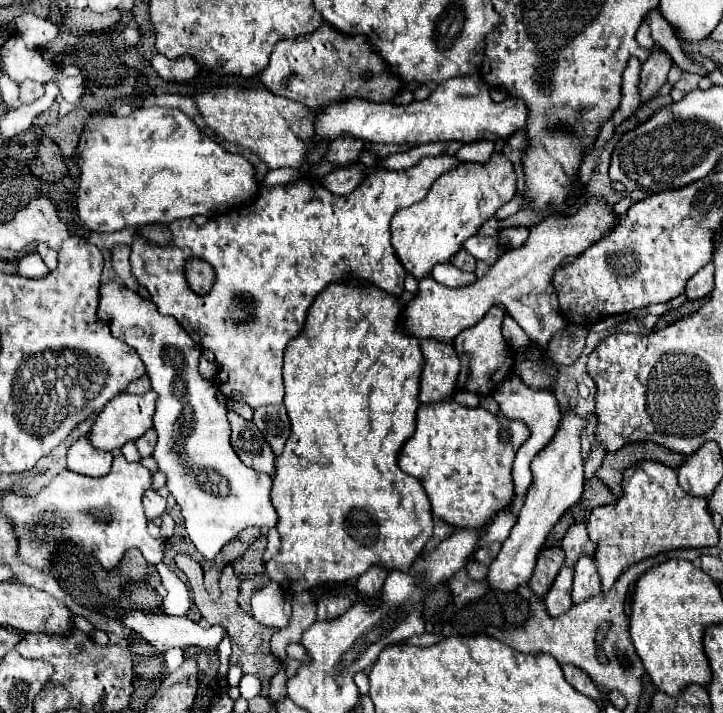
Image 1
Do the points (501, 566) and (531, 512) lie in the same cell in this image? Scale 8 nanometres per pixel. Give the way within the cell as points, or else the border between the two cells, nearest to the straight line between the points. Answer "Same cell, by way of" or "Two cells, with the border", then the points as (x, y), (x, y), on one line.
Same cell, by way of (517, 540)

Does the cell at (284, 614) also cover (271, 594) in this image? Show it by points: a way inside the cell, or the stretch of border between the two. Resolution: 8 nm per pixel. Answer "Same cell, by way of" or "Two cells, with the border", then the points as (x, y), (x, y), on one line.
Same cell, by way of (283, 615)

